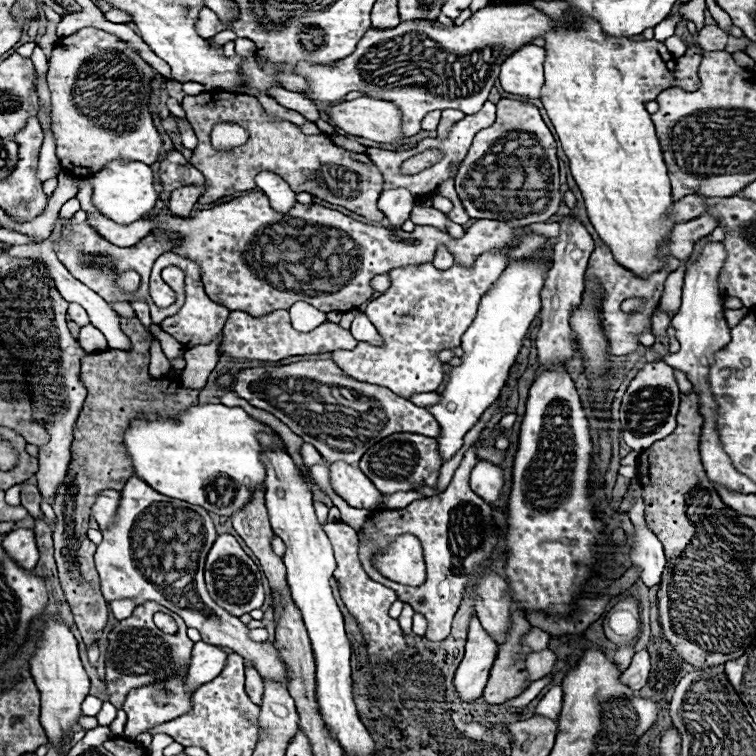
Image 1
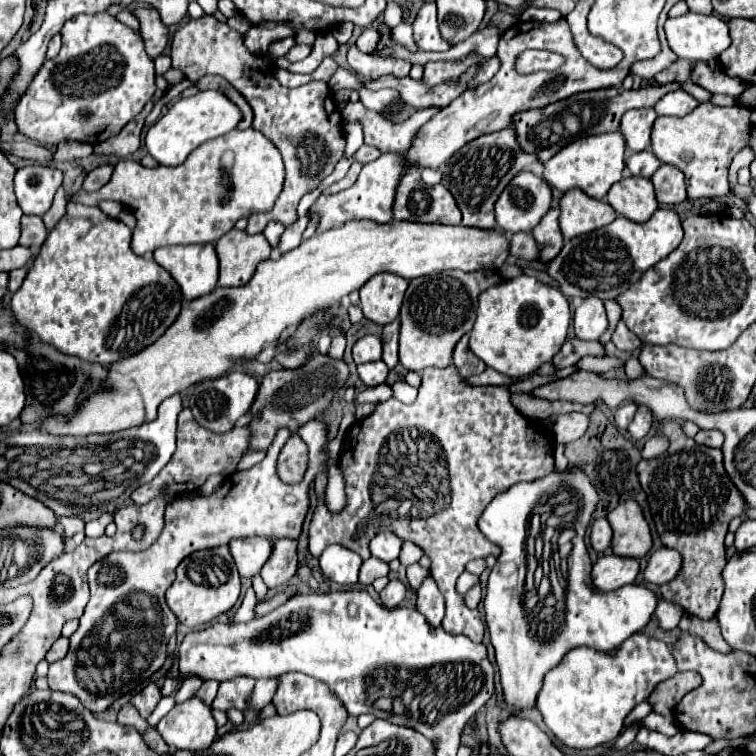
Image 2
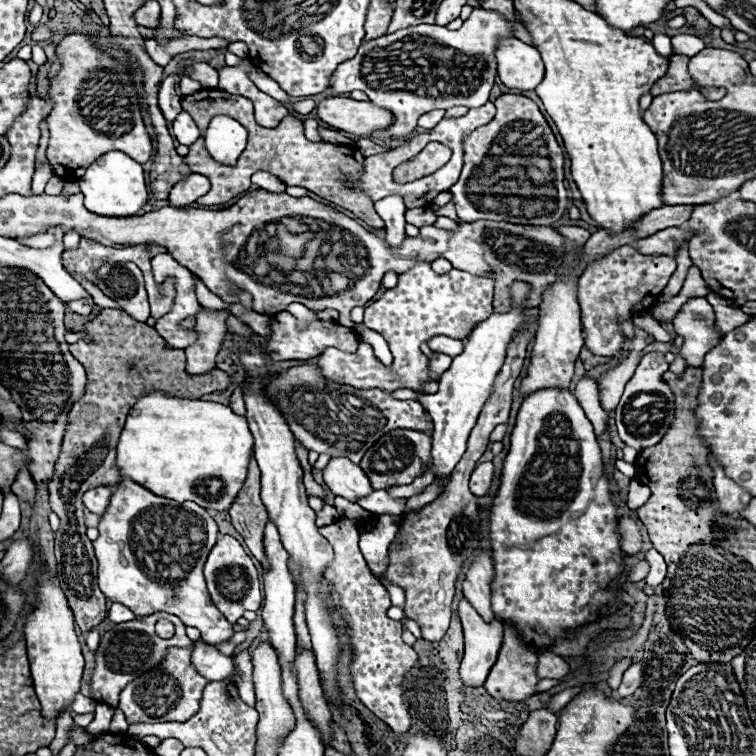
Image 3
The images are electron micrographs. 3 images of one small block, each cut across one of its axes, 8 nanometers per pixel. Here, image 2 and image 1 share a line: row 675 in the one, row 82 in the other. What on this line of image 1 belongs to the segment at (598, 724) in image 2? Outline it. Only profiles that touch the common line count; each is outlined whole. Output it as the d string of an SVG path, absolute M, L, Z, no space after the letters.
M586 20L580 28L558 28L558 30L552 30L550 34L544 36L546 40L546 62L544 62L544 72L546 72L546 86L542 90L542 102L544 102L544 108L554 124L554 130L560 138L560 144L570 160L570 172L584 196L584 202L586 202L586 210L588 210L588 216L590 216L590 222L594 226L594 230L598 232L600 240L612 250L614 258L618 264L622 264L626 270L630 270L632 274L640 276L640 278L646 278L654 272L658 272L662 266L664 266L664 256L670 256L668 248L664 246L666 238L670 236L672 228L676 226L676 220L672 218L670 214L670 208L674 206L674 200L672 200L672 188L670 188L670 180L668 180L668 170L666 170L666 164L664 164L664 158L662 158L662 150L660 150L660 144L658 144L658 138L656 138L656 132L654 132L654 124L650 120L650 114L646 112L646 102L650 100L656 100L656 96L674 86L674 56L670 54L670 50L658 42L658 40L640 40L640 42L634 42L630 38L610 38L610 36L604 36L602 28L598 22L594 20Z

